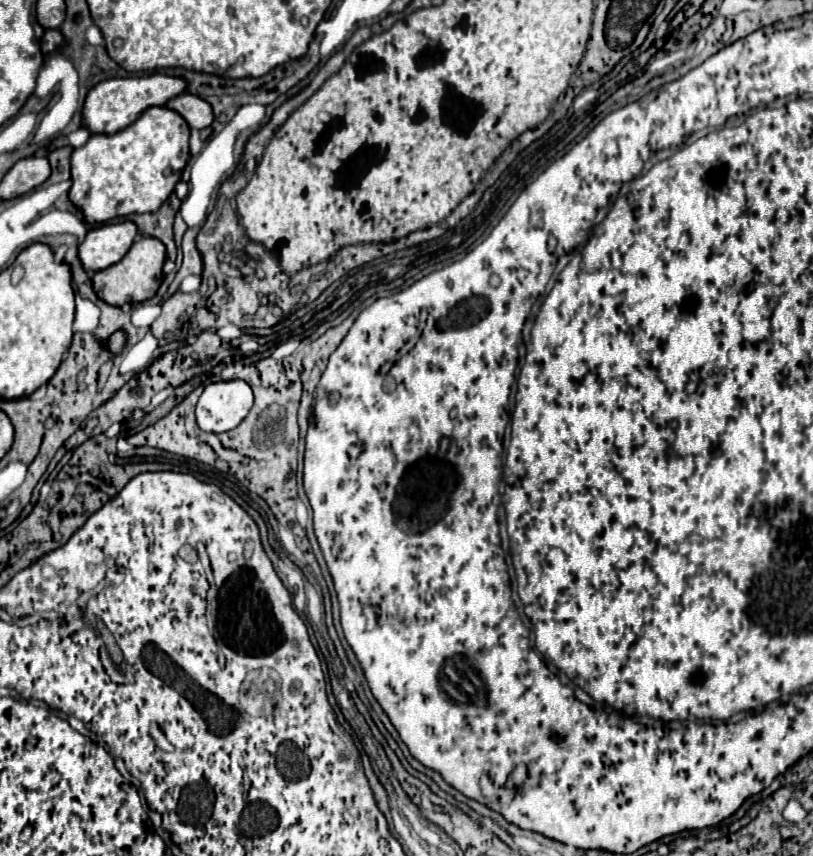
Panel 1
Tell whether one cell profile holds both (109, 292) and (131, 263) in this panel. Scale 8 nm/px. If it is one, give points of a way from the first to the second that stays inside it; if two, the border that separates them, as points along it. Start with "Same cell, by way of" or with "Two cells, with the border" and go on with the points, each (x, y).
Same cell, by way of (125, 280)

